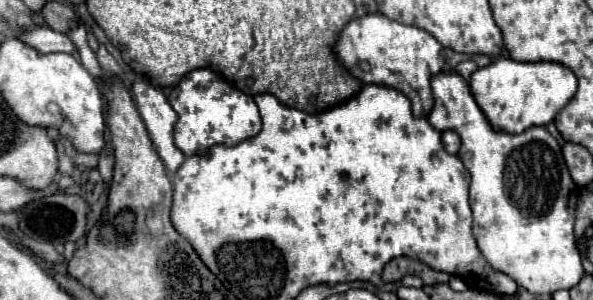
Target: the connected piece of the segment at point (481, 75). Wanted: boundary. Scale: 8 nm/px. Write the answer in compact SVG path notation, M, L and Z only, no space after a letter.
M501 57L491 65L477 69L469 79L469 87L473 99L493 129L505 133L523 133L533 125L549 125L555 119L555 115L575 95L577 77L569 67L561 63L519 63L515 59Z

